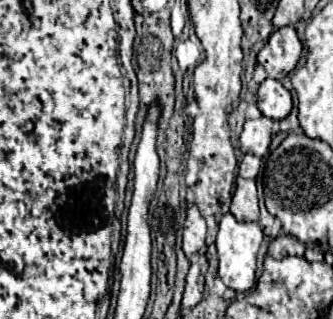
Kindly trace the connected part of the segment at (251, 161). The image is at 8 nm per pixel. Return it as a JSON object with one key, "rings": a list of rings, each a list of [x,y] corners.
{"rings":[[[245,155],[241,165],[239,165],[239,175],[245,177],[245,179],[255,179],[261,171],[261,161],[253,155]]]}

